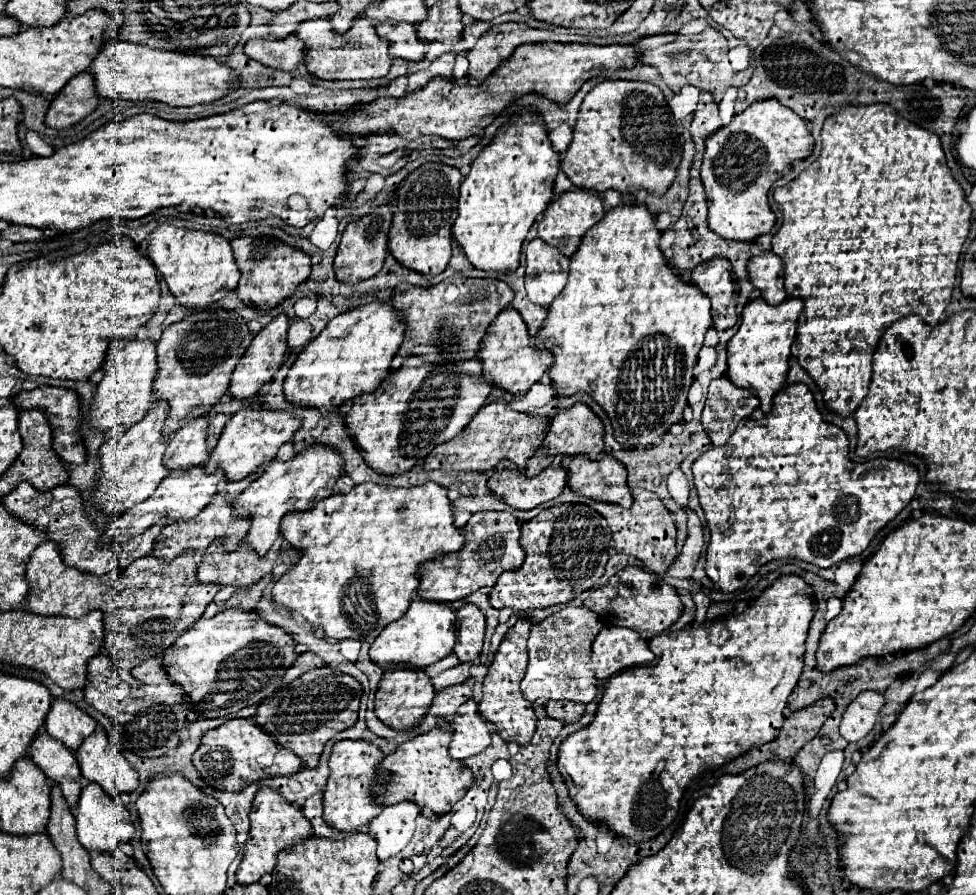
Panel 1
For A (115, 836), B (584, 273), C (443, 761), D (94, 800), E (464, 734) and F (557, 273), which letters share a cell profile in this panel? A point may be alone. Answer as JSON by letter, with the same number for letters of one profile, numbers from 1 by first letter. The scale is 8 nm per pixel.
{"A":1,"B":2,"C":3,"D":1,"E":4,"F":5}

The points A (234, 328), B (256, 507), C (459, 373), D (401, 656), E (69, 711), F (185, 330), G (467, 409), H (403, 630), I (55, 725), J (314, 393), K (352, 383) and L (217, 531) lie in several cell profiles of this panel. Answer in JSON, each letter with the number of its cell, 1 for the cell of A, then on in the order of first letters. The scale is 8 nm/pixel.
{"A":1,"B":2,"C":3,"D":4,"E":5,"F":1,"G":3,"H":4,"I":5,"J":6,"K":6,"L":7}

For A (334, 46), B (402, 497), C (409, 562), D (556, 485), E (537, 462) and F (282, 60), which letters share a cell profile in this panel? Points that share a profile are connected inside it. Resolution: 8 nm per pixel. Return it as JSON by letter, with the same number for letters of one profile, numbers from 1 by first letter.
{"A":1,"B":2,"C":2,"D":3,"E":4,"F":5}

